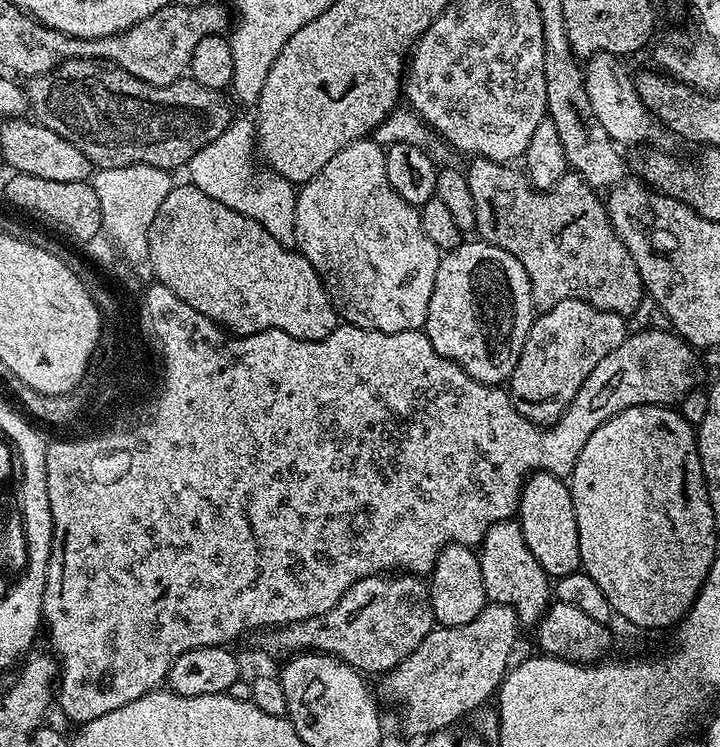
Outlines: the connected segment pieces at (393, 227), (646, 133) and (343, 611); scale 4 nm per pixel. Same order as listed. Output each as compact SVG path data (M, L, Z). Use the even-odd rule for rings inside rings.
M371 138L355 140L350 142L350 146L338 150L338 154L334 154L334 158L330 158L330 162L326 162L326 166L322 166L318 175L302 185L296 194L295 247L310 262L310 266L314 266L341 321L354 324L358 328L369 328L375 332L418 332L423 329L426 314L430 310L430 294L434 294L434 278L438 274L442 253L434 246L434 242L430 242L430 238L426 238L426 230L422 230L417 205L406 202L406 198L399 196L394 190L394 186L390 186L390 178L386 178L384 153L385 149Z
M598 52L587 61L584 68L584 85L586 94L590 94L590 110L594 110L594 118L602 122L606 134L616 141L617 145L644 144L656 136L657 121L647 106L638 98L633 77L623 68L621 57L612 56L608 52Z
M381 574L354 582L354 586L350 586L350 590L346 590L346 594L342 594L340 601L326 610L326 614L265 631L264 648L268 652L277 652L280 658L291 658L301 652L324 652L328 656L336 656L359 672L383 674L414 654L414 650L418 650L433 626L432 603L428 597L427 583L416 574Z

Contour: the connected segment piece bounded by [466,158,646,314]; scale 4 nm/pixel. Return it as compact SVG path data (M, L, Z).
M479 158L473 159L471 163L466 168L466 175L470 194L474 194L476 232L479 239L514 254L514 258L522 262L532 283L532 303L537 309L553 308L563 300L585 300L607 312L632 314L635 311L646 296L638 266L634 266L630 250L626 250L619 234L608 220L605 201L596 197L599 195L589 184L585 184L579 175L566 174L551 190L537 190L528 181L527 175L511 163L499 164Z

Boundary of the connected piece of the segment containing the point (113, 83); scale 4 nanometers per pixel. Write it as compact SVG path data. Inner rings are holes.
M85 56L67 60L46 74L31 77L26 84L26 95L36 123L54 130L54 134L62 134L66 142L74 142L74 146L78 146L78 150L82 150L97 169L131 164L149 164L165 170L183 169L188 160L202 150L202 146L218 138L218 134L222 134L234 119L228 105L229 97L223 91L202 86L191 78L181 78L166 86L154 86L134 78L134 74L122 70L111 60Z

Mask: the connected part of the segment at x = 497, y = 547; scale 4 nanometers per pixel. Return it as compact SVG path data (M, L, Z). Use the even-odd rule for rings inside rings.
M511 519L490 526L490 530L486 530L484 541L478 546L478 555L482 566L482 586L486 590L488 600L494 604L509 604L516 612L516 617L520 619L521 625L535 625L553 599L554 588L550 583L550 577L538 564L538 558L534 558L534 554L530 554L530 550L526 546L526 538L522 538L519 523L515 519Z

